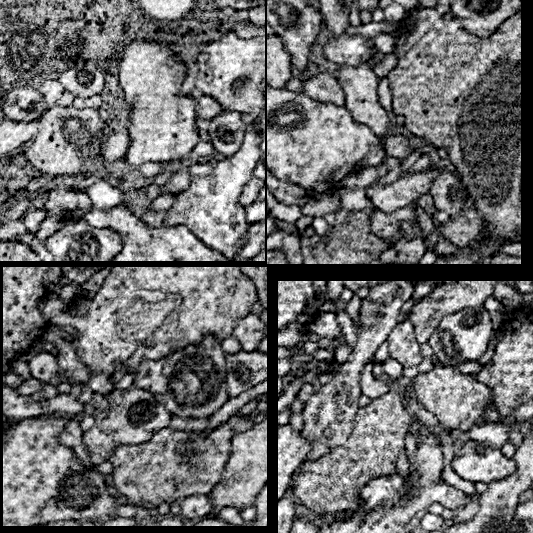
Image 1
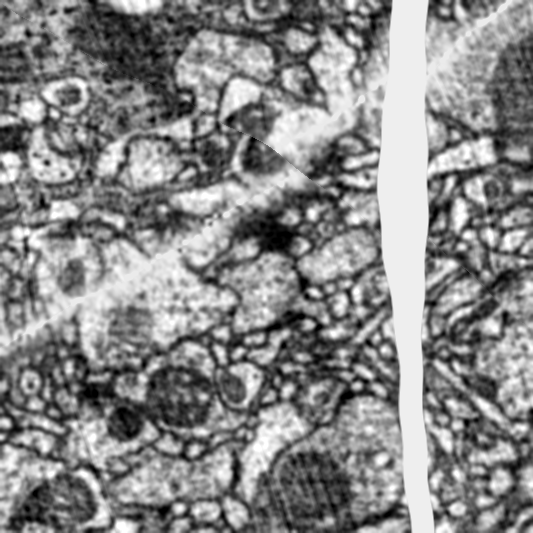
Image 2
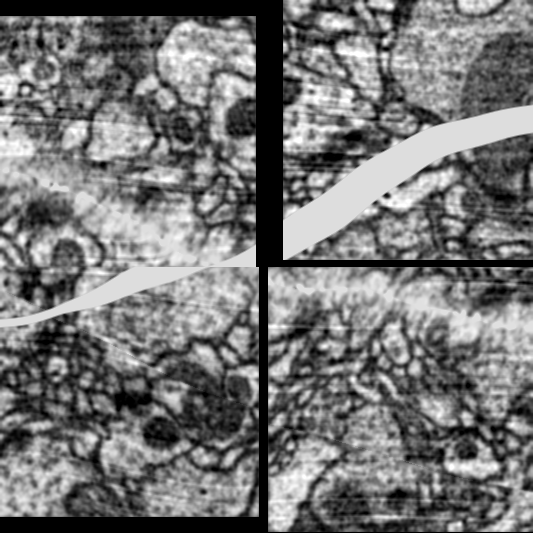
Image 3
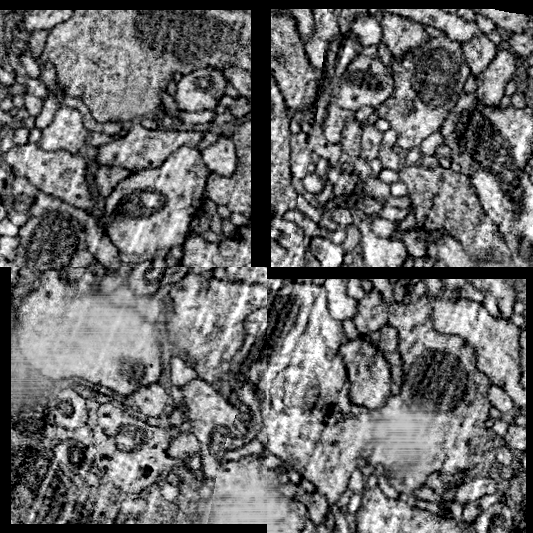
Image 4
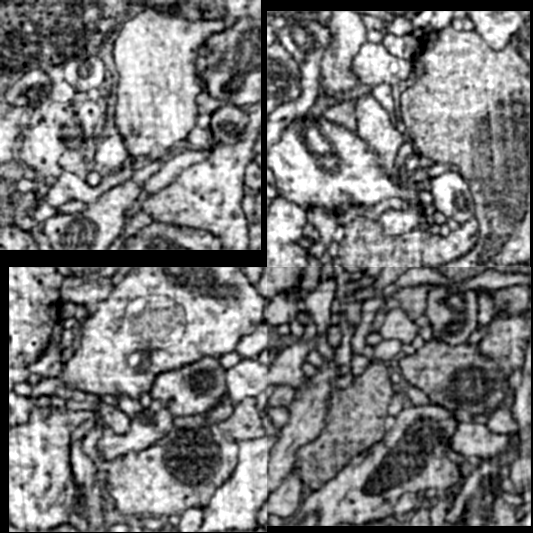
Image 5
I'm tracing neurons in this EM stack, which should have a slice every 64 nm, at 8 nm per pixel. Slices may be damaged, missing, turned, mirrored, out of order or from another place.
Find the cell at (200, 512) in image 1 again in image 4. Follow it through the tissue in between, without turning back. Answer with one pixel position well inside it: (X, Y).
(497, 395)

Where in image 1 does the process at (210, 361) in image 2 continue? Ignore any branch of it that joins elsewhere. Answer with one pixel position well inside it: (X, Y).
(191, 384)

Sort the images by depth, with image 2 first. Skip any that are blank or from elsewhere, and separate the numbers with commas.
2, 3, 1, 5, 4

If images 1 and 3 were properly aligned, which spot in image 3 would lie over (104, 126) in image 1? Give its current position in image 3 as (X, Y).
(64, 120)

